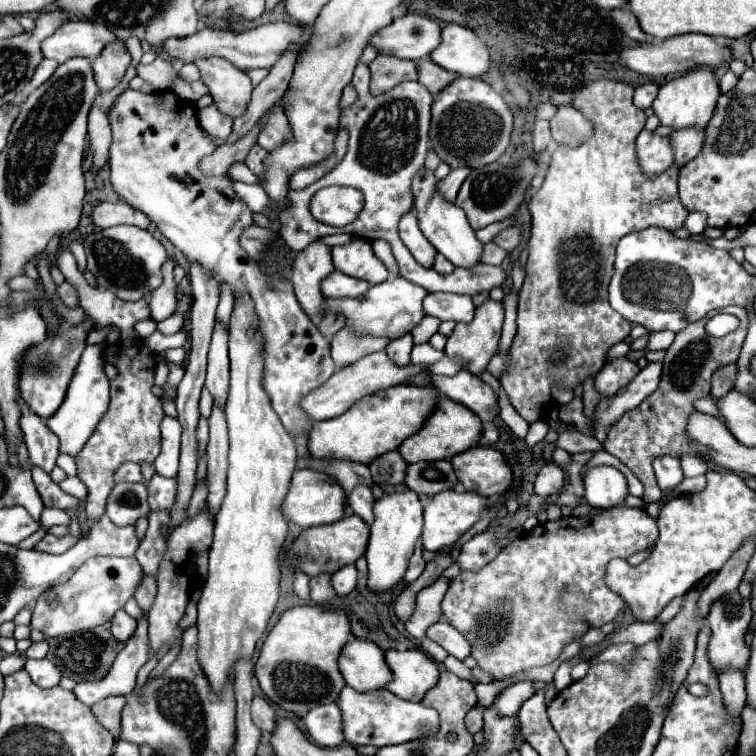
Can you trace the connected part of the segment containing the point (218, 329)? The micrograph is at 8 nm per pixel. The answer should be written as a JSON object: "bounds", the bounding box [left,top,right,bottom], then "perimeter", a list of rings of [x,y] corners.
{"bounds":[205,323,229,405],"perimeter":[[[215,323],[211,349],[209,349],[209,365],[207,365],[207,381],[205,387],[211,391],[217,405],[225,405],[229,393],[229,355],[227,355],[227,327],[223,323]]]}

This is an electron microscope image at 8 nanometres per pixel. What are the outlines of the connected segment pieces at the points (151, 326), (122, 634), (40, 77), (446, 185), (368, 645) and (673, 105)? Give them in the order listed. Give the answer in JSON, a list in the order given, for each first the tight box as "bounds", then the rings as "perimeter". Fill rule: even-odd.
[{"bounds":[135,318,157,339],"perimeter":[[[148,318],[137,322],[135,324],[135,330],[138,333],[140,332],[140,338],[144,339],[156,331],[156,325],[157,323],[153,319]]]},{"bounds":[111,609,137,641],"perimeter":[[[123,609],[117,611],[111,619],[111,633],[117,641],[127,641],[135,633],[135,627],[137,627],[137,621],[131,615],[127,615]]]},{"bounds":[31,59,57,89],"perimeter":[[[43,59],[41,63],[39,63],[39,67],[37,67],[37,71],[35,71],[35,75],[33,75],[33,79],[31,79],[31,87],[33,89],[37,89],[41,83],[45,83],[51,75],[53,75],[53,71],[57,69],[57,61],[49,61],[49,59]]]},{"bounds":[437,165,471,201],"perimeter":[[[463,165],[459,169],[451,169],[451,173],[443,181],[439,181],[437,187],[441,189],[441,193],[445,193],[445,197],[449,197],[449,201],[455,201],[459,187],[467,179],[469,173],[471,173],[471,169],[463,167]]]},{"bounds":[339,639,393,693],"perimeter":[[[353,639],[351,645],[341,651],[339,665],[347,685],[359,693],[385,689],[393,679],[383,649],[371,641]]]},{"bounds":[653,69,721,131],"perimeter":[[[693,69],[693,73],[685,73],[685,77],[675,77],[669,83],[661,85],[657,99],[653,101],[653,111],[659,117],[659,123],[671,127],[673,131],[695,127],[705,129],[713,117],[713,109],[721,91],[717,89],[717,79],[709,69]]]}]

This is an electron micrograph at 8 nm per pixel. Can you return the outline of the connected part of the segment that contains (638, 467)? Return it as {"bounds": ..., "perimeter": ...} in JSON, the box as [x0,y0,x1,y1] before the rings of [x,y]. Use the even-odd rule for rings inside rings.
{"bounds":[603,307,747,503],"perimeter":[[[725,307],[719,311],[711,311],[707,317],[703,317],[701,321],[691,323],[687,329],[683,329],[681,333],[675,335],[673,345],[667,349],[667,355],[663,359],[663,373],[661,373],[661,383],[655,389],[655,393],[651,393],[639,407],[627,411],[611,429],[607,435],[607,441],[603,443],[605,451],[615,455],[617,459],[621,459],[635,475],[637,479],[643,483],[645,487],[645,503],[655,503],[661,497],[655,473],[653,473],[653,459],[657,455],[697,455],[693,453],[693,449],[689,449],[689,441],[685,437],[685,421],[689,417],[693,409],[693,403],[701,397],[707,397],[711,391],[711,375],[727,365],[727,363],[737,363],[739,353],[741,353],[741,345],[747,333],[747,313],[743,307]],[[717,313],[731,313],[739,319],[739,327],[725,335],[725,337],[709,337],[705,331],[705,325],[711,317],[715,317]]]}

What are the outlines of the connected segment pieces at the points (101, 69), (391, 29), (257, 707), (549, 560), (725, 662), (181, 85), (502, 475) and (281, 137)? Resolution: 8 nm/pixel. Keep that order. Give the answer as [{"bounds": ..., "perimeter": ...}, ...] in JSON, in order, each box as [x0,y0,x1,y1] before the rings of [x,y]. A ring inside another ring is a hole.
[{"bounds":[93,41,131,91],"perimeter":[[[111,41],[105,45],[101,55],[93,59],[93,71],[95,71],[95,81],[101,87],[101,91],[107,91],[123,79],[127,67],[131,63],[131,55],[125,47],[125,41]]]},{"bounds":[371,13,441,61],"perimeter":[[[413,13],[395,19],[371,41],[371,45],[375,45],[379,53],[389,53],[413,61],[429,57],[439,43],[441,25],[429,17]]]},{"bounds":[251,697,275,731],"perimeter":[[[253,697],[253,703],[251,703],[251,719],[253,723],[263,729],[263,731],[273,731],[273,725],[275,725],[275,711],[271,709],[271,705],[263,699],[263,697]]]},{"bounds":[443,508,659,681],"perimeter":[[[618,508],[618,509],[605,509],[601,513],[593,513],[593,515],[585,515],[585,517],[561,517],[557,521],[545,521],[545,523],[539,523],[535,529],[523,533],[521,537],[517,537],[509,549],[503,549],[491,563],[487,563],[479,573],[469,573],[469,571],[461,571],[457,577],[451,579],[449,583],[449,589],[447,589],[447,595],[443,599],[443,615],[445,619],[459,631],[465,635],[465,639],[471,643],[471,655],[473,659],[477,661],[477,665],[491,673],[493,675],[493,681],[503,681],[503,679],[509,679],[511,675],[515,673],[523,673],[531,667],[539,667],[539,665],[549,665],[553,663],[561,651],[565,649],[565,645],[569,645],[571,641],[577,641],[581,639],[589,629],[593,627],[603,627],[605,623],[613,621],[621,609],[621,597],[611,591],[607,585],[605,585],[605,573],[607,573],[607,563],[615,557],[629,557],[633,553],[639,553],[643,549],[649,549],[659,537],[659,529],[657,529],[657,521],[647,515],[647,511],[643,511],[640,508]]]},{"bounds":[707,591,753,673],"perimeter":[[[739,591],[727,593],[727,595],[719,597],[717,601],[713,601],[709,615],[707,615],[707,623],[713,631],[711,643],[709,643],[709,659],[717,673],[725,671],[727,667],[743,669],[745,661],[749,659],[749,647],[745,647],[745,633],[747,633],[751,617],[753,617],[753,611],[751,611],[749,599],[743,599],[739,595]]]},{"bounds":[173,79,209,103],"perimeter":[[[177,79],[175,81],[175,89],[173,89],[181,99],[185,101],[191,101],[195,103],[199,97],[203,95],[209,95],[209,89],[201,83],[201,81],[195,81],[195,83],[185,83],[183,79]]]},{"bounds":[451,447,513,497],"perimeter":[[[473,447],[451,459],[465,489],[483,497],[505,495],[513,489],[513,469],[505,455],[493,447]]]},{"bounds":[257,103,289,151],"perimeter":[[[279,103],[271,107],[265,125],[259,131],[257,143],[265,149],[265,151],[273,151],[277,147],[281,147],[285,141],[289,139],[289,121],[285,117],[285,113],[281,111]]]}]

